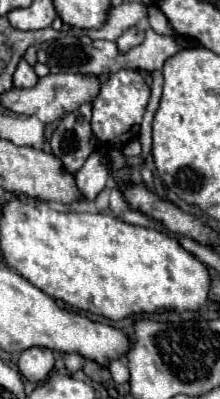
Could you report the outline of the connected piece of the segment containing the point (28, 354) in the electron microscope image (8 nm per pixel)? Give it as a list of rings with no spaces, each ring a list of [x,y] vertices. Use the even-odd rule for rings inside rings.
[[[31,347],[19,357],[19,371],[33,383],[43,381],[53,369],[53,351],[41,351],[43,347]]]

